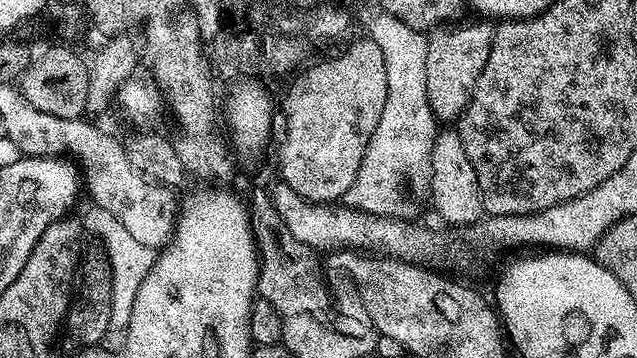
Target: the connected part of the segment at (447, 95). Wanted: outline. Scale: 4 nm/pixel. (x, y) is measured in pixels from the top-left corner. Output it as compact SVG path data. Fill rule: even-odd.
M463 23L460 27L443 25L430 32L425 53L425 89L429 93L429 105L436 120L458 120L467 109L477 77L489 61L495 27L487 23Z

